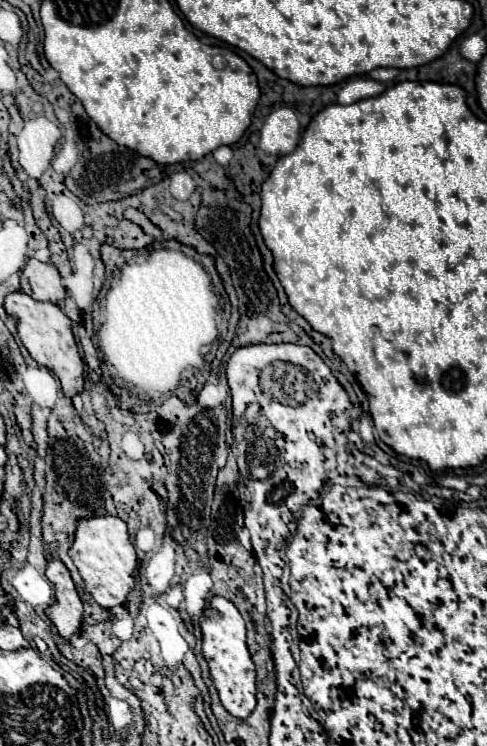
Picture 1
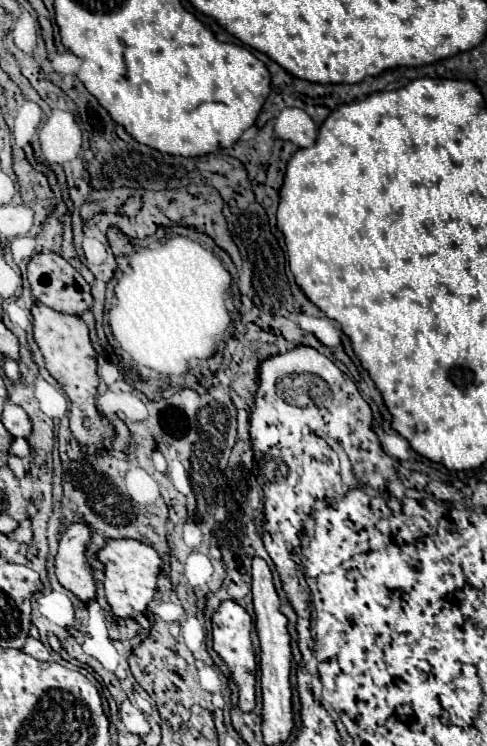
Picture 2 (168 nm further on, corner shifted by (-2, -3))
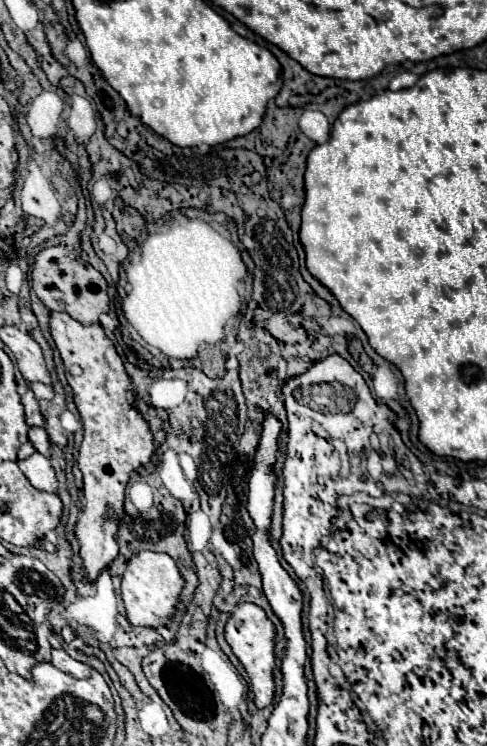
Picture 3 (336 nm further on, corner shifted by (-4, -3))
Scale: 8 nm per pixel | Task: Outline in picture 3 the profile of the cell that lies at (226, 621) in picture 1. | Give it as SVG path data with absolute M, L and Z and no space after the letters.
M236 604L234 612L230 614L224 638L230 644L232 652L244 666L254 692L254 704L258 708L266 708L272 704L274 698L274 678L272 678L272 664L274 664L274 652L272 652L272 640L274 640L274 624L266 618L264 610L256 604Z

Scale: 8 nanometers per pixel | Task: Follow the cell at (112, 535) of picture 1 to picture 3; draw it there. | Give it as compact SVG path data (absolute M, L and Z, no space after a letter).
M142 550L132 558L128 558L120 586L128 622L134 626L150 626L150 628L164 624L174 614L174 606L178 604L178 594L182 586L184 580L178 572L178 566L168 554Z

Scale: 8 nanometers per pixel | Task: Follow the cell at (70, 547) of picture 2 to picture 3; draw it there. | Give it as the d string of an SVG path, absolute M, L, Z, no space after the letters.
M52 310L50 334L60 352L64 370L68 372L74 364L82 368L82 374L78 378L66 378L84 426L84 440L78 456L78 468L84 474L84 498L82 512L74 526L74 536L80 544L84 582L90 584L118 556L118 544L114 540L114 534L118 530L118 520L124 514L124 488L130 474L150 462L150 456L154 454L154 444L148 424L132 408L134 392L130 378L126 376L124 364L116 354L114 344L106 338L102 326L84 326L78 320L70 318L66 312Z

